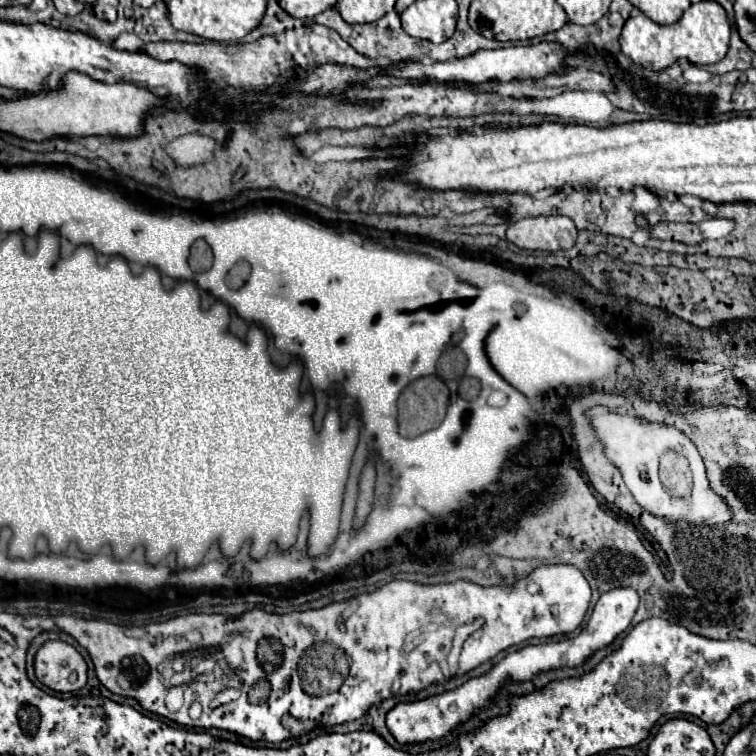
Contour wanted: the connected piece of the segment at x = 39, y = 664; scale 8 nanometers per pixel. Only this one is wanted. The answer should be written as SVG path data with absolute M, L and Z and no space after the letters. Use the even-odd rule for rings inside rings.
M46 641L34 657L36 679L52 691L70 693L86 685L86 661L64 641Z

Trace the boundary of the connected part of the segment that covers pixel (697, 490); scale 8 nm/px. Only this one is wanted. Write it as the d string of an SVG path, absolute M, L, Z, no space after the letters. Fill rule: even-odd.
M594 407L592 411L588 411L588 417L590 417L600 441L604 443L604 451L606 451L608 459L620 469L620 473L626 481L626 487L632 491L636 503L642 509L646 509L648 513L652 513L656 517L662 517L668 523L686 521L688 527L716 529L716 527L722 527L722 525L726 525L728 521L734 519L734 513L728 507L726 499L720 497L718 493L710 491L710 481L706 477L706 469L704 469L702 457L698 455L696 447L676 427L658 425L658 423L642 423L640 419L630 417L630 415L610 413L604 407ZM666 451L678 451L678 453L686 455L686 459L690 461L690 469L692 469L692 475L694 475L694 489L692 489L690 501L668 497L668 493L660 485L658 461L660 461L660 455L666 453Z

